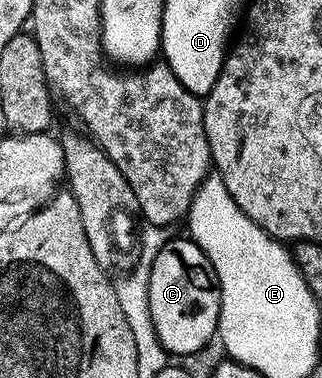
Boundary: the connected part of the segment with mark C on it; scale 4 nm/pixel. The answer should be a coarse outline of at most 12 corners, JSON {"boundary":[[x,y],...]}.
{"boundary":[[168,239],[148,306],[168,353],[213,340],[219,289],[194,240]]}

